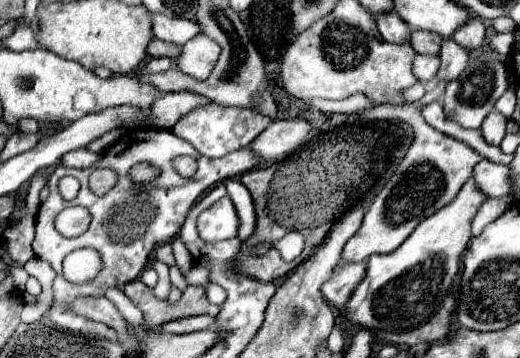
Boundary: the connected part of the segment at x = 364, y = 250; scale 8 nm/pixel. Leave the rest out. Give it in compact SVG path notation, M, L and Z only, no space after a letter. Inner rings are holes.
M438 83L438 87L430 93L426 93L416 103L404 103L404 105L380 105L371 109L356 113L364 122L376 122L382 120L400 119L410 123L416 139L410 145L406 157L402 163L392 171L390 179L370 205L370 209L364 215L362 227L358 233L346 243L342 251L342 261L364 261L374 253L390 253L394 251L414 229L420 221L434 215L438 209L448 205L462 185L472 177L474 165L482 159L474 149L470 149L466 143L460 143L458 139L452 139L434 127L430 127L422 119L422 107L426 103L432 103L442 97L447 83Z

